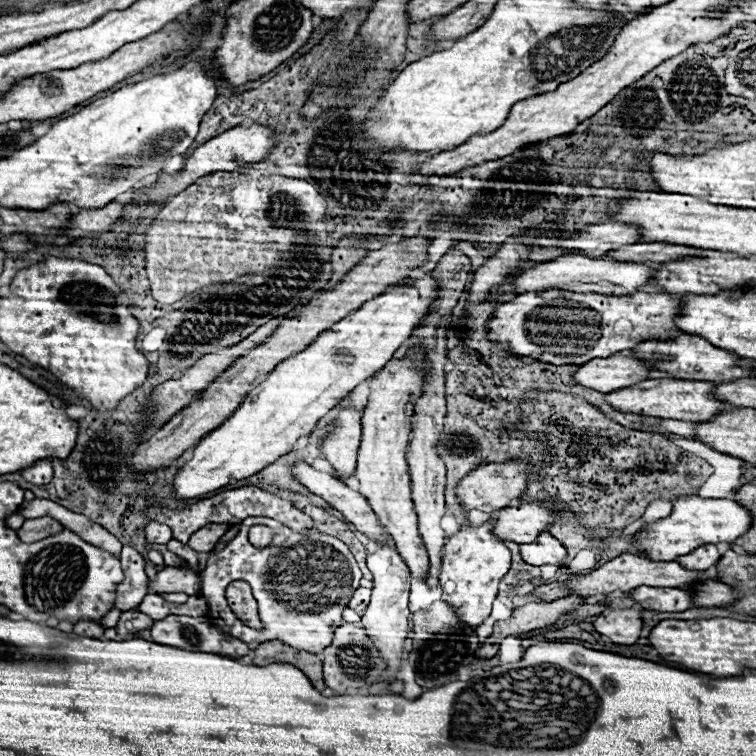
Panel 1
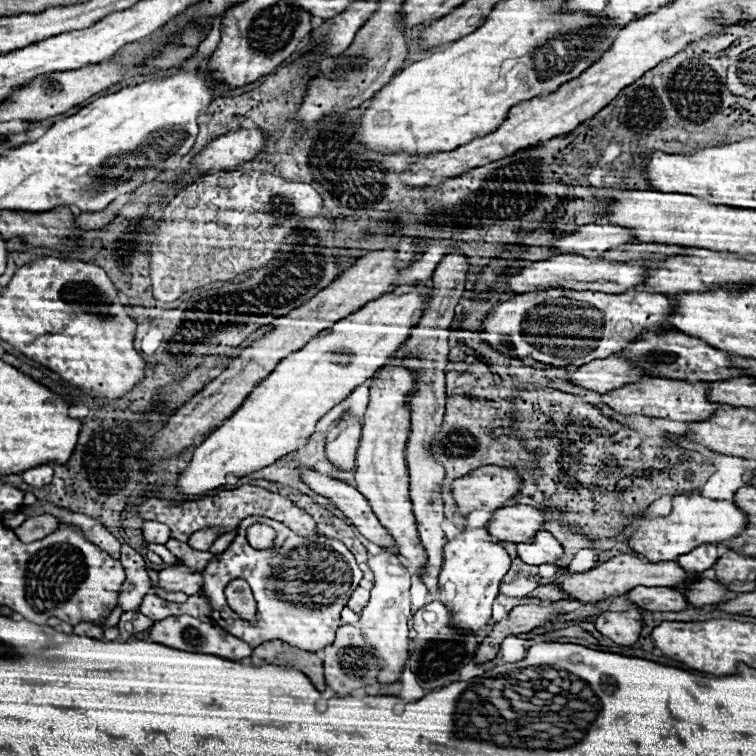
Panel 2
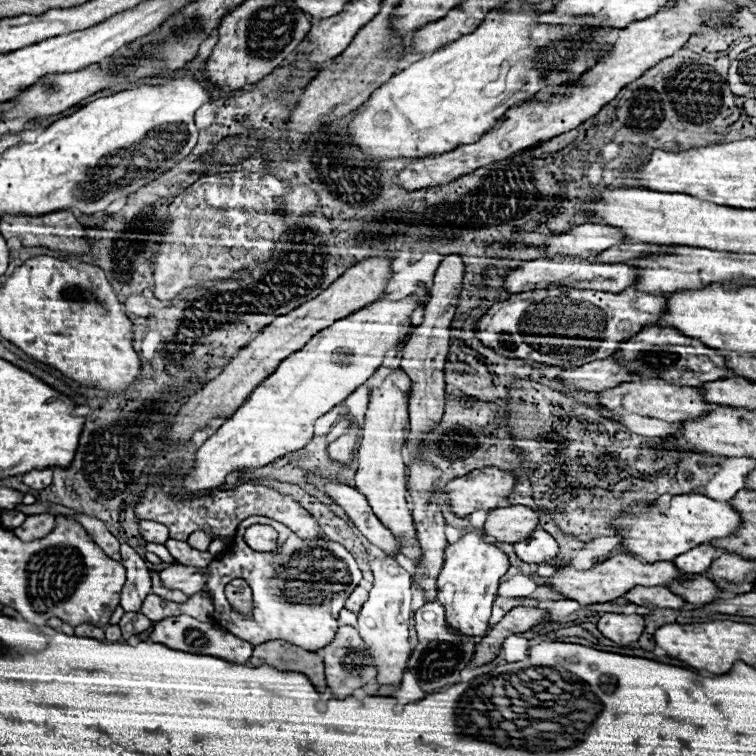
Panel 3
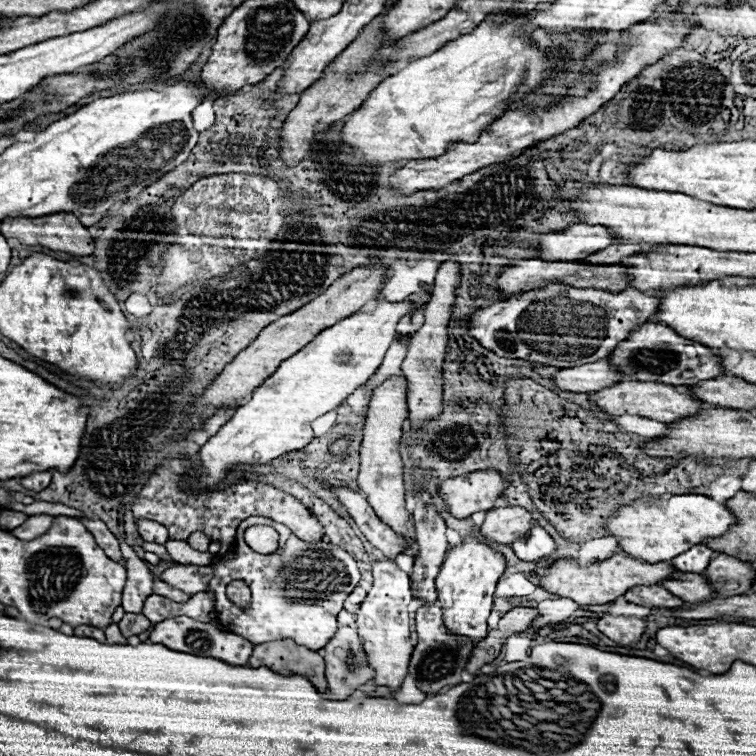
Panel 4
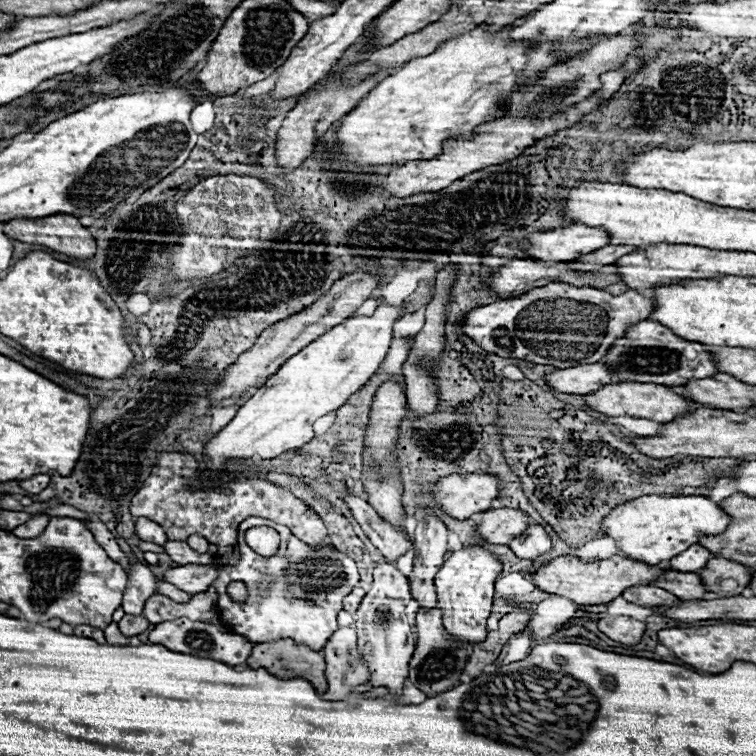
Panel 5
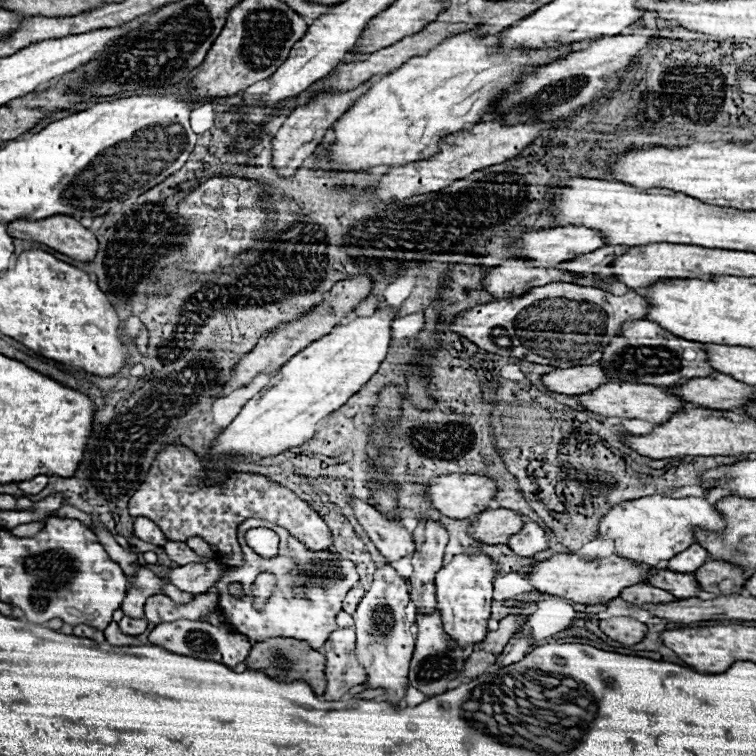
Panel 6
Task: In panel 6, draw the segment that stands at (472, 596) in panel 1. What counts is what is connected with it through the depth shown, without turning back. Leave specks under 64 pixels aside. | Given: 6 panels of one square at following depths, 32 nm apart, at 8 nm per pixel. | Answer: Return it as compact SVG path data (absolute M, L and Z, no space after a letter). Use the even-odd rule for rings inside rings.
M462 552L452 556L448 564L436 574L436 608L442 614L444 630L450 634L460 646L476 644L478 640L486 638L486 620L490 618L490 604L492 604L492 580L498 572L496 562L484 552Z

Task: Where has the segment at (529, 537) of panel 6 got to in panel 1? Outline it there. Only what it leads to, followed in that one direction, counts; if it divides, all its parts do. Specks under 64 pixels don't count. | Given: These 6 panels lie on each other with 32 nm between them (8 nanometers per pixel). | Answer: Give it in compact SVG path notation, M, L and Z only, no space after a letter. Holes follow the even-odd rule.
M542 532L532 544L522 544L520 546L522 560L532 564L532 566L564 566L564 560L568 556L566 548L548 532Z

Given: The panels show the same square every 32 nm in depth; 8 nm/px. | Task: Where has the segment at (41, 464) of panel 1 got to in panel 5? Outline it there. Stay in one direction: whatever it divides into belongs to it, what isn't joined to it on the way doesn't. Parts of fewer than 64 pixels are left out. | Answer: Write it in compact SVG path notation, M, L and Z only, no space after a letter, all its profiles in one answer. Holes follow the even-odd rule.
M34 474L32 478L26 478L26 480L20 480L20 486L26 490L26 492L32 492L32 494L38 494L42 492L50 482L50 474Z

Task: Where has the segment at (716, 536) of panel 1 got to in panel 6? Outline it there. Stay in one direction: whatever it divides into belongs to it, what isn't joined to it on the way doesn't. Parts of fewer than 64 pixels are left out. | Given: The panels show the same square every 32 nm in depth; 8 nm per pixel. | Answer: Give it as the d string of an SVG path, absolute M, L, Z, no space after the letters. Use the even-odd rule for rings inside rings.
M646 496L614 506L598 524L600 538L614 540L616 552L622 558L658 566L662 560L670 560L678 552L694 544L694 530L702 528L708 532L720 532L726 526L726 518L706 498L668 498L668 496Z

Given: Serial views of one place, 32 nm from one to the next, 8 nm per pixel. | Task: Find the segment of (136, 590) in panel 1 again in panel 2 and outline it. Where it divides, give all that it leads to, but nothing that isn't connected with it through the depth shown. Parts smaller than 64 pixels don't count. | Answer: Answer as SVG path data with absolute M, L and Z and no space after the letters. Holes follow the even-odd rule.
M122 544L120 562L126 570L126 580L118 592L118 608L126 612L130 608L140 608L142 598L150 592L150 578L146 574L144 558L128 544Z

